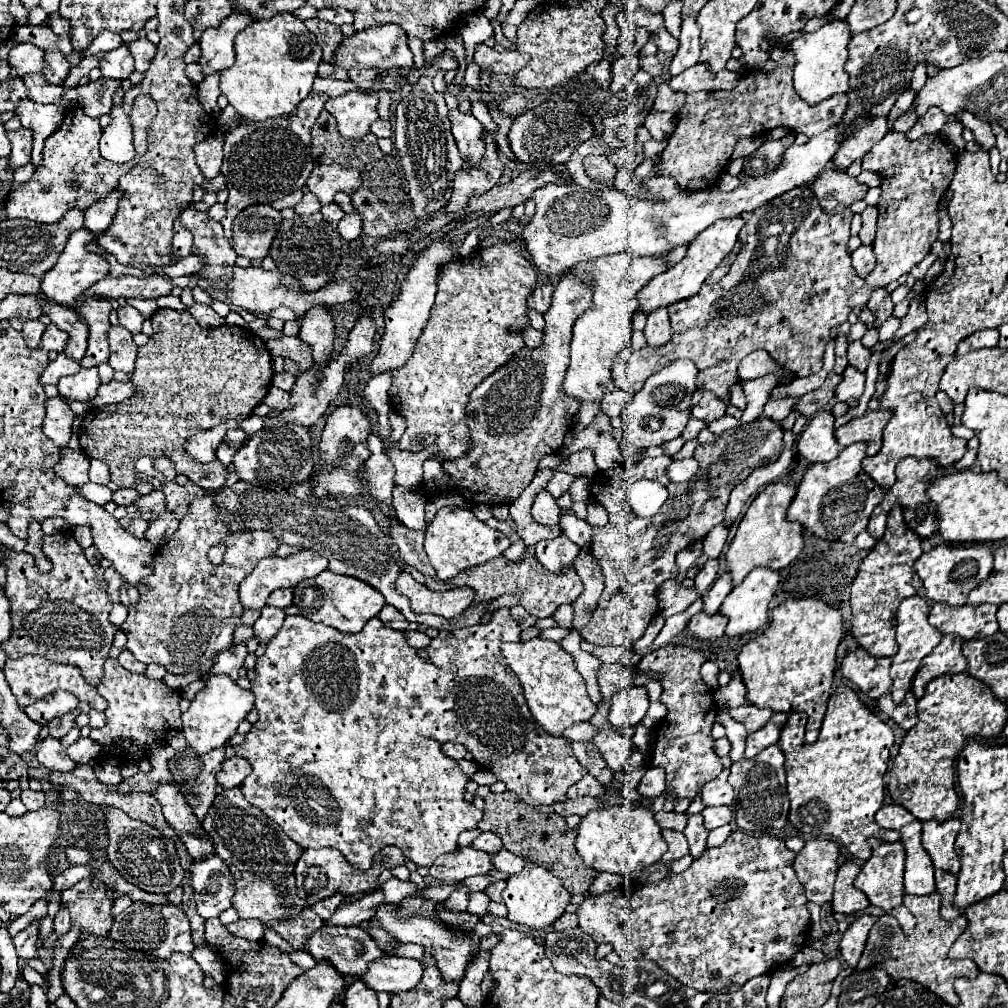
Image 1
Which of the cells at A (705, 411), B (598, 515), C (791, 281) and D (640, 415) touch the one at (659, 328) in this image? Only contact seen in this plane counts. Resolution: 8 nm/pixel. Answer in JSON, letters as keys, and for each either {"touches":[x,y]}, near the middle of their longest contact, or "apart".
{"A":"apart","B":"apart","C":{"touches":[672,333]},"D":"apart"}

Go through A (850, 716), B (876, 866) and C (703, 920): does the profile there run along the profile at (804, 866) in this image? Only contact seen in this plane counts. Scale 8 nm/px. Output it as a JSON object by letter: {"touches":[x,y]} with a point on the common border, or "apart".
{"A":{"touches":[821,837]},"B":"apart","C":{"touches":[798,878]}}

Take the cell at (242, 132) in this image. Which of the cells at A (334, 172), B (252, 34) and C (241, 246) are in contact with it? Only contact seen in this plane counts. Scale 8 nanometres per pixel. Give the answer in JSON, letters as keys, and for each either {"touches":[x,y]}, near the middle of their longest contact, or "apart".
{"A":{"touches":[309,175]},"B":{"touches":[280,116]},"C":{"touches":[243,209]}}

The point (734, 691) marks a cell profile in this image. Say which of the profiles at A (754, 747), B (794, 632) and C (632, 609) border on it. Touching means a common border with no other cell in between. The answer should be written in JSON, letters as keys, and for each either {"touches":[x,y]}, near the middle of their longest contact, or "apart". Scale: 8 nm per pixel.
{"A":"apart","B":{"touches":[744,685]},"C":"apart"}

